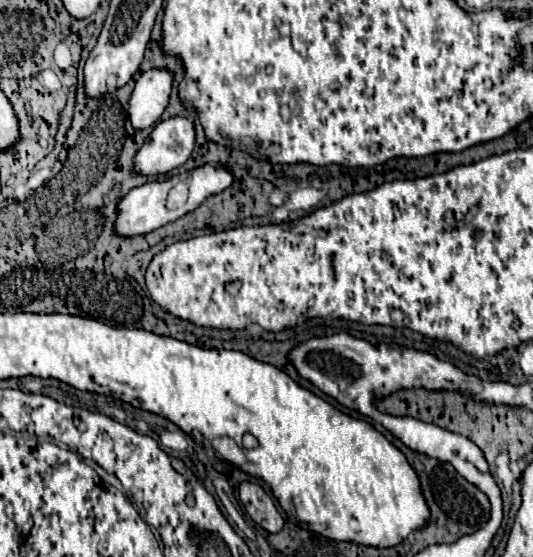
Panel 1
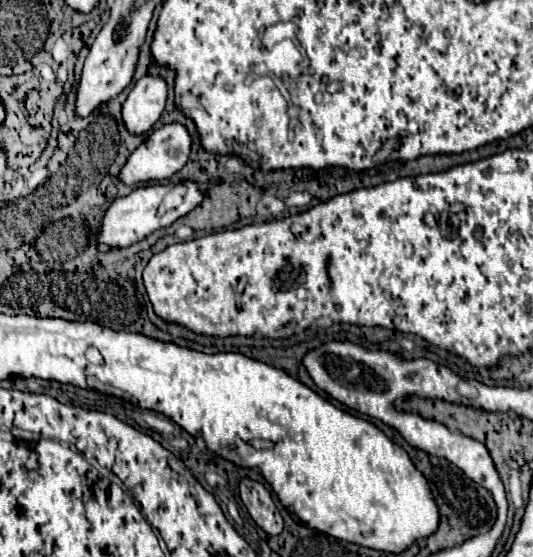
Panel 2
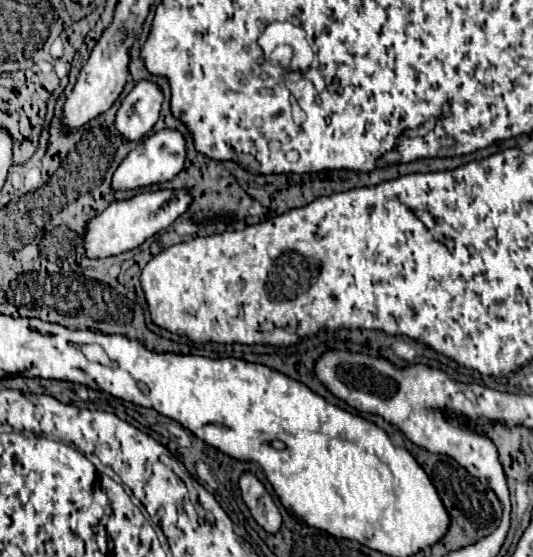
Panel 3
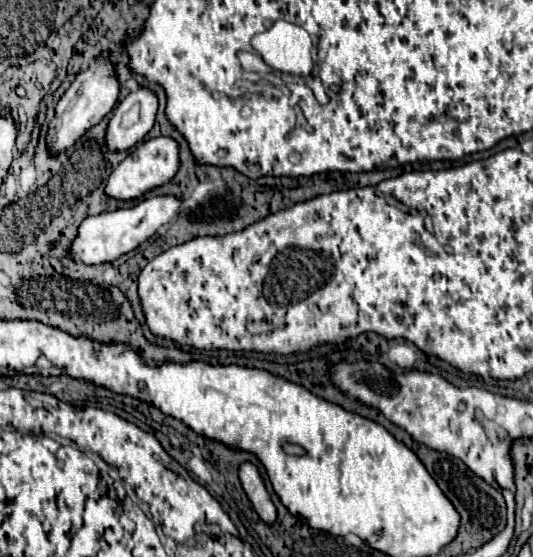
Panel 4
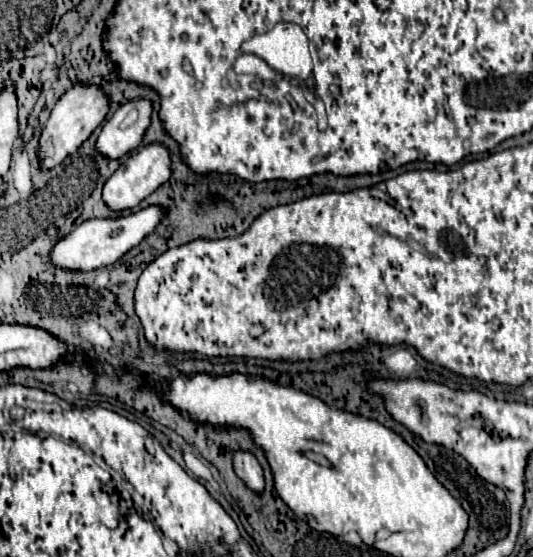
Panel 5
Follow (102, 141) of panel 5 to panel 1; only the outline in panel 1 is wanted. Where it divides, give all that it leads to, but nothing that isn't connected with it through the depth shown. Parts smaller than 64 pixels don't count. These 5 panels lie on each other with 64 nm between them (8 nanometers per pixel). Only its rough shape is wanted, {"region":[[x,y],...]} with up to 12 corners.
{"region":[[148,70],[134,86],[128,120],[136,130],[168,106],[172,72]]}

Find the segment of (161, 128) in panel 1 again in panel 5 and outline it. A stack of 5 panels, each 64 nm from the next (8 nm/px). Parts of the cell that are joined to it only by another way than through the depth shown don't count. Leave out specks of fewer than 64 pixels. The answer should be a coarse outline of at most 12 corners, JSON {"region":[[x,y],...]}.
{"region":[[160,144],[134,152],[104,184],[114,212],[138,206],[170,178]]}

